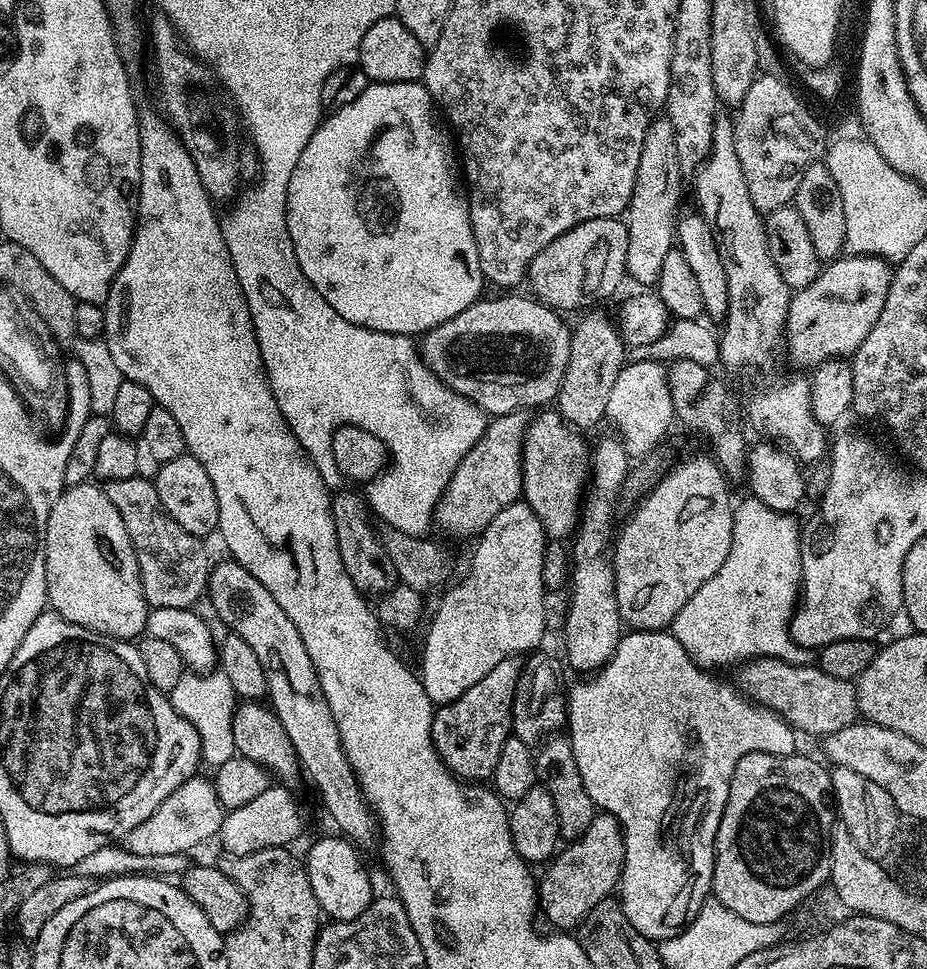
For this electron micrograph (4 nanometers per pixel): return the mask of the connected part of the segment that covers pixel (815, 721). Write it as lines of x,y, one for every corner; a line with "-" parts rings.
765,656
741,663
739,668
740,673
734,680
740,691
779,714
797,733
809,732
812,736
823,738
857,719
856,685
851,680
830,678
830,674
812,664
791,664

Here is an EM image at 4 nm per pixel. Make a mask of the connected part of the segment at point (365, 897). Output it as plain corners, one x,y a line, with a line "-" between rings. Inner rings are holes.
335,835
314,841
308,852
308,860
303,861
310,878
310,890
314,890
314,898
318,898
321,913
332,922
358,918
358,914
362,914
374,899
372,876
356,853
357,845
343,835

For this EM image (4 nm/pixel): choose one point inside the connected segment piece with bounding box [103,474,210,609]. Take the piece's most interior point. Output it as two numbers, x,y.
173,564

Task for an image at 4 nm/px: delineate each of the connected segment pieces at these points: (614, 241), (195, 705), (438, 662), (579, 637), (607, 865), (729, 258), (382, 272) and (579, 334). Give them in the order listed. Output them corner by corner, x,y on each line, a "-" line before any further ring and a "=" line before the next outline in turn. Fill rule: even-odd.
607,216
590,218
554,238
546,250
542,250
530,262
527,283
532,283
531,295
551,309
587,309
592,299
601,292
612,296
626,280
626,246
628,245
628,226
623,219
=
186,672
168,697
176,712
198,730
201,759
206,764
209,763
212,768
220,767
237,753
234,746
233,714
238,697
230,678
224,672
=
523,499
514,501
495,516
490,526
484,528
478,543
480,545
472,552
468,577
456,585
453,583
443,593
445,596
441,598
432,621
431,616
427,621
428,633
424,636
424,649
420,652
418,675
426,694
436,706
462,698
474,682
482,682
482,678
486,678
486,674
490,674
490,670
494,670
494,666
498,666
498,662
507,656
520,656
539,649
540,639
544,636
546,589
542,582
542,554
546,533
542,522
538,522
536,511
=
615,435
602,437
600,445
591,449
590,479
586,484
578,527
570,544
570,591
567,593
568,617
564,620
564,648
568,651
569,666
577,668
580,674
592,674
602,667
614,654
622,635
616,572
609,553
604,551
607,548
609,551
614,536
612,519
616,516
616,499
626,488
624,460
624,444
=
597,811
590,826
575,840
565,843
543,869
544,877
538,880
539,911
556,927
553,929
579,929
586,914
617,891
623,869
624,831
611,814
=
717,119
712,135
712,149
704,163
695,169
696,204
699,215
716,235
716,245
722,254
722,266
726,266
726,286
730,290
728,314
722,321
724,334
719,337
720,361
732,372
744,368
768,369
776,360
772,352
781,351
784,323
792,292
782,282
774,258
766,246
764,216
750,202
750,190
746,190
746,174
742,174
742,162
738,162
738,150
734,146
736,129
731,119
=
372,82
369,83
366,90
362,90
362,94
358,94
358,98
354,98
354,102
350,102
350,106
342,106
342,110
325,115
321,119
320,125
316,127
316,133
312,135
310,142
306,142
306,150
302,150
302,158
298,158
298,166
294,166
294,174
290,174
290,186
286,194
286,210
288,211
286,214
286,226
290,230
290,242
294,242
294,254
298,258
298,266
302,266
302,274
306,274
306,278
314,286
314,290
318,290
318,294
322,294
322,298
326,298
326,302
330,302
330,306
334,306
334,310
338,310
338,314
342,314
342,318
346,318
352,324
369,328
369,330
416,338
423,333
429,332
431,328
438,327
442,322
462,314
462,310
466,310
471,304
475,304
477,300
481,299
483,292
480,291
486,288
482,266
478,262
478,246
474,242
474,230
470,222
468,198
462,191
462,168
458,163
457,149
454,147
454,136
442,123
437,109
434,107
432,95
429,94
423,83
394,82
393,84
377,84
=
591,312
571,331
570,356
556,397
557,412
577,430
592,428
605,419
611,387
625,366
626,345
613,319

